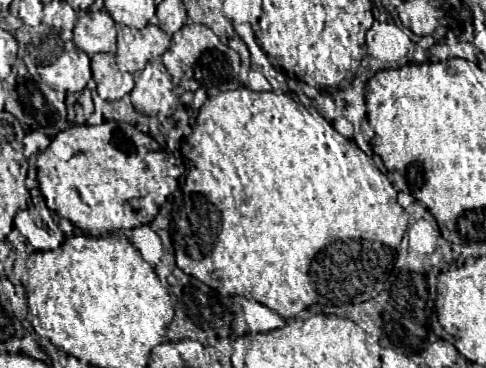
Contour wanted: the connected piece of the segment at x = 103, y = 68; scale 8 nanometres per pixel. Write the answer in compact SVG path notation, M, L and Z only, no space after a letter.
M94 54L90 64L92 64L92 78L96 82L96 92L102 100L114 102L132 92L134 78L118 70L114 54Z

